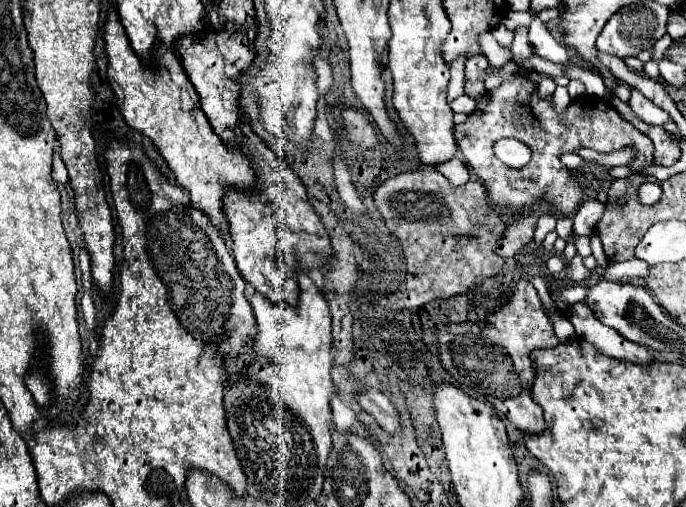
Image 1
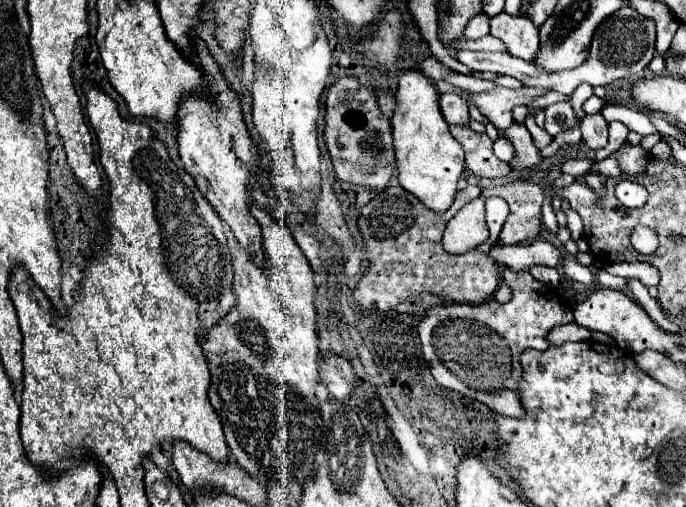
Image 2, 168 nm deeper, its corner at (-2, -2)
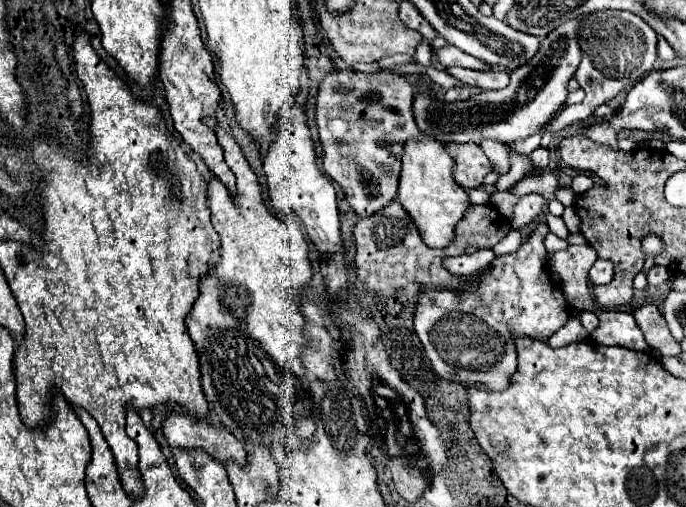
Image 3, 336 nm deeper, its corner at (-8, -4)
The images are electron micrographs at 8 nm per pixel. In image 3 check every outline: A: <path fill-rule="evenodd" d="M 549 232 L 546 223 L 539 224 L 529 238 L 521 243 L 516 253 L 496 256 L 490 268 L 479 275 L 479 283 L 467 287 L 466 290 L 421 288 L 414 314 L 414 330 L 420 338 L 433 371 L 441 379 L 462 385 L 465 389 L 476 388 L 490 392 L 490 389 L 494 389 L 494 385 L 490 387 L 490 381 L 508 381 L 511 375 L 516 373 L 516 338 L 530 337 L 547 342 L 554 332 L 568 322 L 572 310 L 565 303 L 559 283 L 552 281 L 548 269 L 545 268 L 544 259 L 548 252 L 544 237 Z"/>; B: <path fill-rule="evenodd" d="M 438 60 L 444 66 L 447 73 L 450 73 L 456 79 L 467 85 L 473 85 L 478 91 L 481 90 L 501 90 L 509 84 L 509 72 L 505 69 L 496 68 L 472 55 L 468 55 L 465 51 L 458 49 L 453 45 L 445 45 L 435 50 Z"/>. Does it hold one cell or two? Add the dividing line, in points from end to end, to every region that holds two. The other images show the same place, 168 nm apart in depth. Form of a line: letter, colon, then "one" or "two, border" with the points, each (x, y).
A: one
B: two, border (444, 67), (457, 65), (481, 70), (496, 68)

